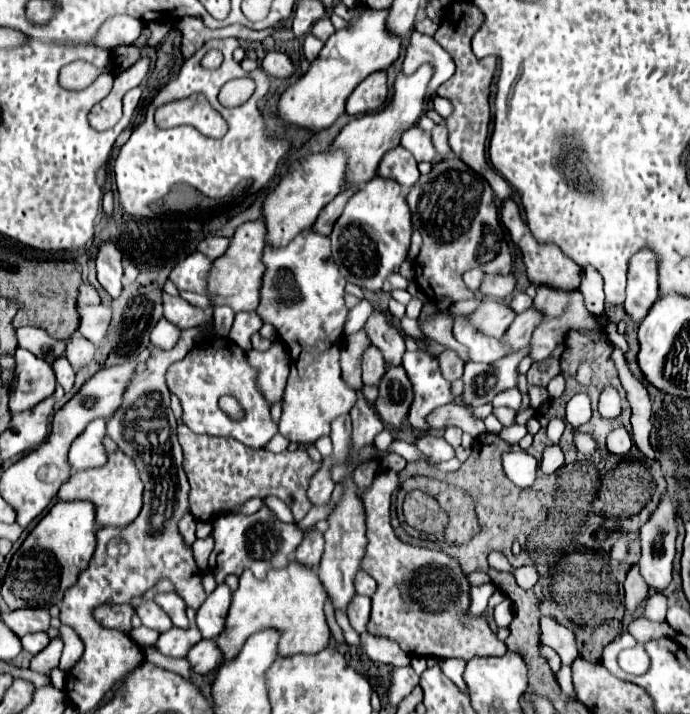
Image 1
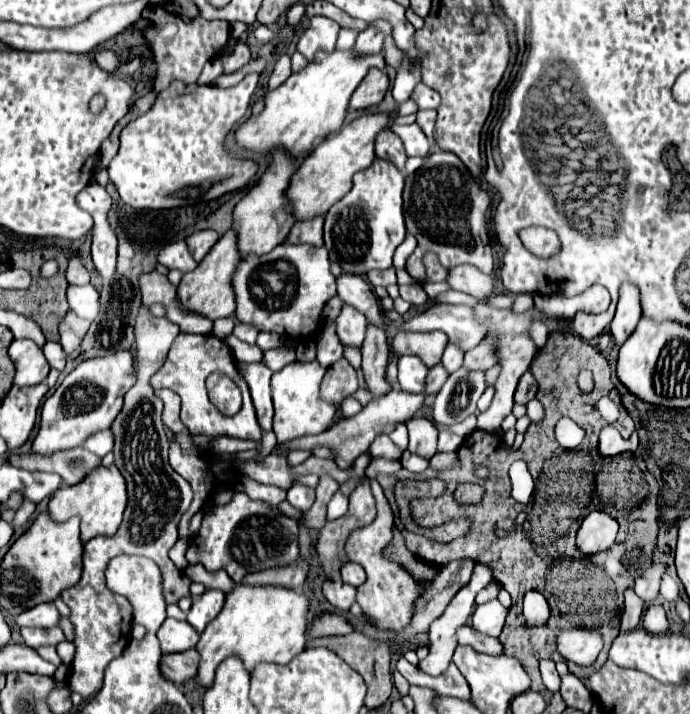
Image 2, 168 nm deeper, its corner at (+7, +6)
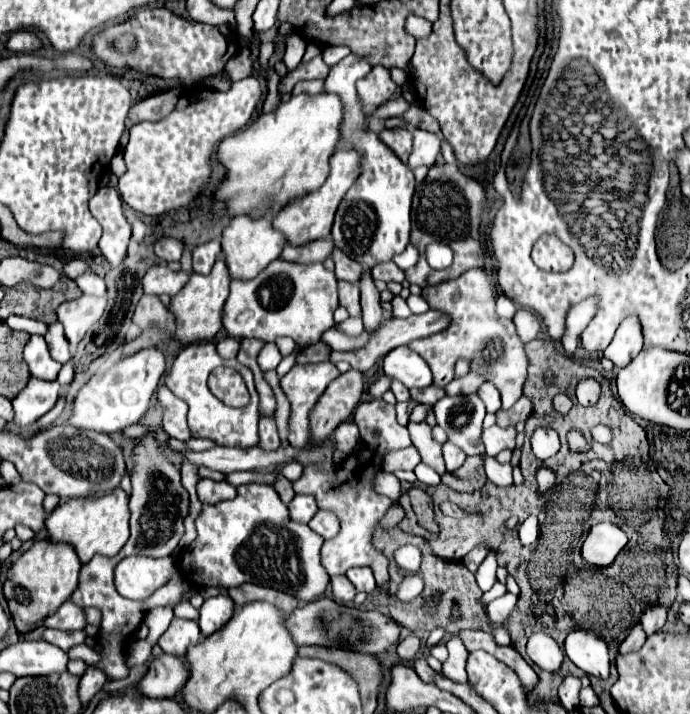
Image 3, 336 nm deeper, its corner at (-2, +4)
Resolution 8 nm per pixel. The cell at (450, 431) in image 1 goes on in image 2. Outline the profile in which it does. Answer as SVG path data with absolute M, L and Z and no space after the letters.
M440 432L438 436L438 452L456 452L462 444L462 438L450 432Z

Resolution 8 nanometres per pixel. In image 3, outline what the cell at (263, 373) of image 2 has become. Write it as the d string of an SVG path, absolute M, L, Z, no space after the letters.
M261 416L261 420L259 420L259 438L261 438L259 444L267 450L275 450L275 446L281 446L277 424L275 424L273 416Z

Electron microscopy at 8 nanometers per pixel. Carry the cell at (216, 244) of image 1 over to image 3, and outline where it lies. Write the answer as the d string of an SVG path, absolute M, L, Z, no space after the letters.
M209 240L205 244L195 246L193 248L193 270L199 274L207 274L219 256L221 256L219 240Z

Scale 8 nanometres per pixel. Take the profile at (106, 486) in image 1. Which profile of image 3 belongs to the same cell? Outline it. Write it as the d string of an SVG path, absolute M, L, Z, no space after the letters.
M115 488L111 494L99 498L71 498L59 504L45 520L47 534L53 540L69 542L75 546L81 562L89 562L93 554L115 556L129 538L129 496L125 490Z

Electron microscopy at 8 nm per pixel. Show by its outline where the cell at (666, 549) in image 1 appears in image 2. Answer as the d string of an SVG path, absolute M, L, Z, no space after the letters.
M656 552L652 568L650 568L642 578L638 578L636 584L634 584L634 592L636 592L636 596L640 596L640 600L644 602L644 608L658 598L658 588L660 588L660 578L662 578L662 574L664 574L664 564L660 562L660 554Z

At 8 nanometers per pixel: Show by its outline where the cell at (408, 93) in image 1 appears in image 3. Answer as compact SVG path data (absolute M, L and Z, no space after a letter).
M339 148L331 156L331 174L327 176L325 184L319 190L307 192L305 196L299 196L291 200L287 206L283 206L275 214L275 228L283 230L287 234L289 244L299 244L299 242L311 242L311 238L327 238L331 234L333 226L333 216L345 198L345 192L355 184L355 180L361 174L361 154L355 148Z

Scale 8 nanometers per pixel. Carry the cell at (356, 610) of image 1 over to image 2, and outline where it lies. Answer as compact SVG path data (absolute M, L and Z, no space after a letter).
M336 578L336 580L326 580L326 582L322 584L322 594L324 594L324 598L326 598L334 608L338 608L338 610L342 610L342 612L348 612L350 604L356 600L356 588L350 586L350 584L346 584L346 582L342 582L340 578Z

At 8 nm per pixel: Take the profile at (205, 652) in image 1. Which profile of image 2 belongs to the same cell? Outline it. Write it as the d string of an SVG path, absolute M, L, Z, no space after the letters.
M190 648L186 652L164 654L160 660L160 668L162 668L166 680L170 680L174 684L182 684L196 676L198 662L200 662L200 654L194 648Z

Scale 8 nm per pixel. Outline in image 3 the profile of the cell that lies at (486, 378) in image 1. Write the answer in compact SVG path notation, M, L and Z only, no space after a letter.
M477 392L445 396L433 406L433 410L437 424L449 432L449 438L463 448L467 456L481 456L485 452L481 442L485 404Z

